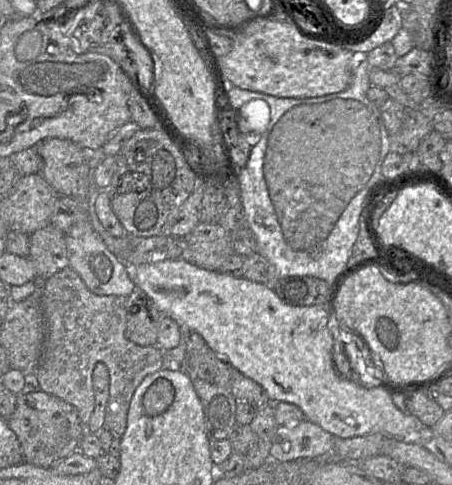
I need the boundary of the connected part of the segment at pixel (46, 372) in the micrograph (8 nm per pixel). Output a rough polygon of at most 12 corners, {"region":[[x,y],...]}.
{"region":[[70,266],[39,280],[41,390],[87,427],[93,371],[110,376],[104,428],[122,437],[136,388],[166,366],[126,337],[126,297]]}

